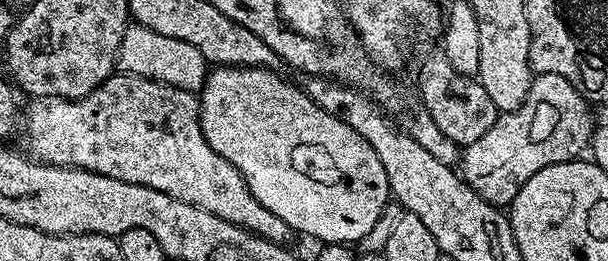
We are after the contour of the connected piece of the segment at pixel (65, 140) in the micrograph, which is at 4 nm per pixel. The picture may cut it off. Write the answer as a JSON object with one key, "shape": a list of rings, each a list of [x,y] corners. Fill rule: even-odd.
{"shape":[[[116,72],[110,74],[97,89],[89,92],[89,96],[84,98],[36,98],[28,101],[28,103],[28,106],[25,106],[28,150],[26,150],[26,153],[34,161],[46,162],[49,166],[72,166],[78,170],[97,172],[101,176],[113,176],[113,180],[125,180],[125,184],[141,184],[145,188],[153,188],[157,192],[165,192],[165,196],[173,196],[173,200],[181,200],[185,204],[193,204],[193,208],[205,208],[205,212],[213,212],[213,216],[221,216],[221,220],[229,220],[229,224],[240,226],[242,230],[249,230],[259,238],[264,238],[270,242],[287,244],[287,241],[293,238],[291,226],[285,224],[285,220],[281,220],[281,216],[273,216],[273,212],[269,212],[269,208],[265,208],[259,203],[253,196],[253,192],[249,192],[241,172],[237,172],[237,168],[233,168],[233,164],[229,164],[229,160],[225,160],[225,156],[217,156],[217,152],[213,152],[213,148],[209,148],[209,144],[203,135],[201,120],[199,119],[199,99],[192,91],[182,90],[176,86],[170,86],[145,76]]]}

